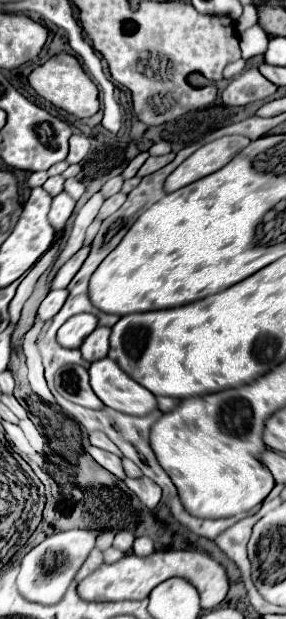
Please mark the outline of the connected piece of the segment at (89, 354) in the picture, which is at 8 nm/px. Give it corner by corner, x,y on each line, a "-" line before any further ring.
97,326
93,330
93,334
89,338
85,338
85,342
81,344
81,354
87,362
95,362
95,360
101,360
103,356
107,356
107,352
109,352
109,334
111,334
111,328

